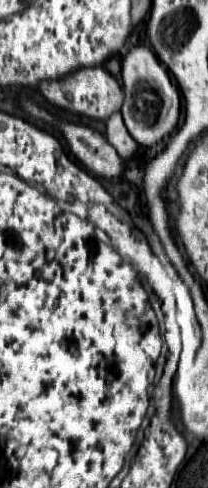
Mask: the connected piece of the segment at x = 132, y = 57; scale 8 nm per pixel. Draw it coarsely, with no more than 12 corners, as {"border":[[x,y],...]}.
{"border":[[151,49],[121,63],[129,135],[157,145],[179,123],[181,97]]}

